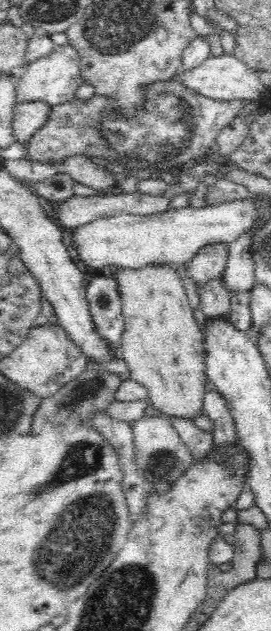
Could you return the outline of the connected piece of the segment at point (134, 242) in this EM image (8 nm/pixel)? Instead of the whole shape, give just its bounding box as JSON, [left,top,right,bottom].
[67,199,255,269]

